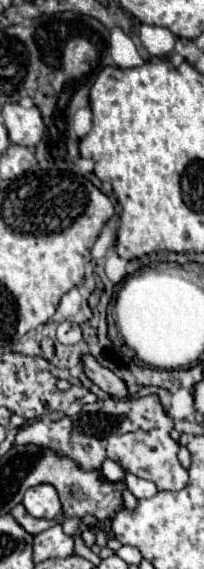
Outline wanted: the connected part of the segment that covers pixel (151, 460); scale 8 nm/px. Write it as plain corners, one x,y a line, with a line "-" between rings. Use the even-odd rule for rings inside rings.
158,395
138,399
108,397
104,401
84,405
82,411
74,417
64,417
60,421
38,419
26,425
18,431
16,445
34,443
56,449
56,453
80,461
84,469
96,469
106,457
110,457
136,477
154,481
160,491
180,491
188,483
188,471
176,457
178,443
170,437
172,427
174,421
162,407

